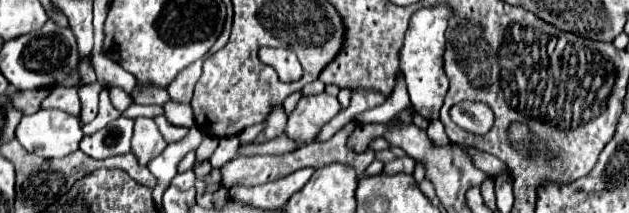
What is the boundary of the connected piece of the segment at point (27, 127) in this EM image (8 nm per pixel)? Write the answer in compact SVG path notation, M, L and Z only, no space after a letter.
M40 109L24 115L16 129L20 145L44 159L66 157L78 151L84 137L82 121L60 109Z

